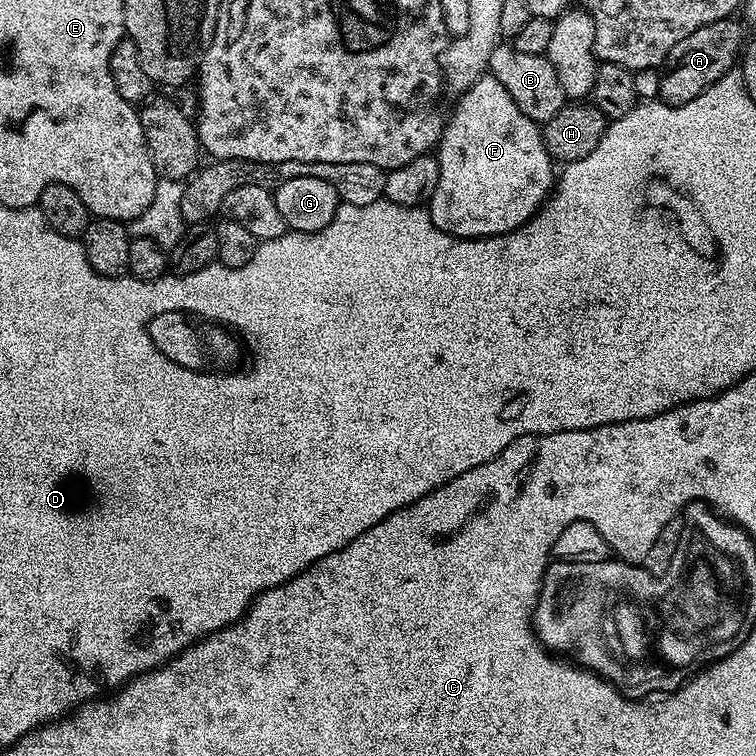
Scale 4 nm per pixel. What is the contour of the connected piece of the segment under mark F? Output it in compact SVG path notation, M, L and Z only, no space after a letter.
M490 74L481 76L480 80L471 84L457 100L460 101L457 102L452 117L446 120L442 128L438 145L438 159L440 161L438 186L434 186L434 194L432 199L428 201L426 210L432 215L434 226L438 226L438 230L451 236L460 236L463 240L479 240L482 236L503 236L505 232L512 232L515 228L524 225L536 213L536 209L544 203L549 193L553 191L554 172L552 176L552 167L554 167L554 161L548 155L544 145L544 133L541 125L537 124L535 120L526 118L526 114L522 114L522 110L518 110L518 106L514 106L514 98L510 98L510 94L506 94L506 90L502 87L502 82L498 82L498 78L494 78Z

